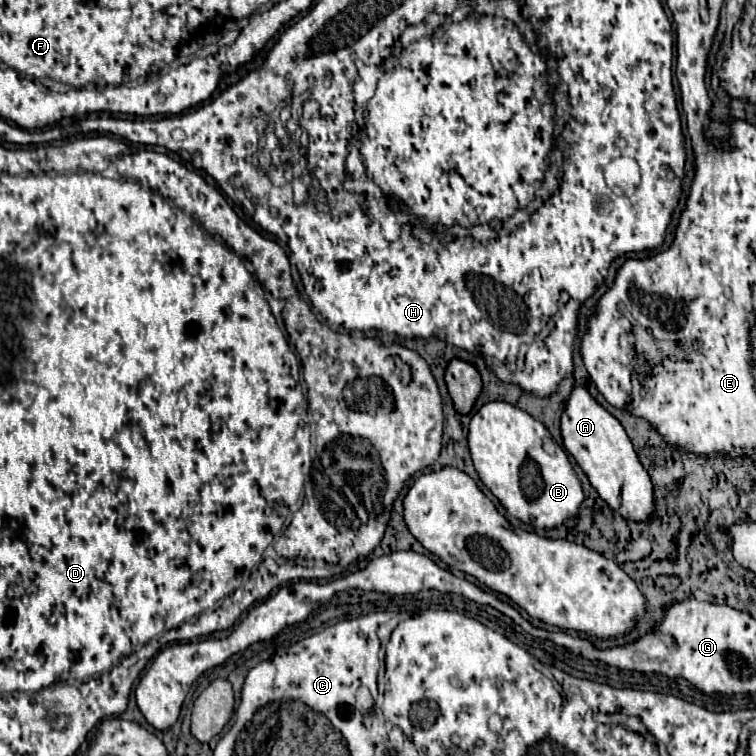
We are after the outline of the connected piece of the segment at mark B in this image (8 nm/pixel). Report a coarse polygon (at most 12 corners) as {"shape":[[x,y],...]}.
{"shape":[[488,401],[468,449],[480,481],[534,527],[578,515],[568,455],[530,413]]}

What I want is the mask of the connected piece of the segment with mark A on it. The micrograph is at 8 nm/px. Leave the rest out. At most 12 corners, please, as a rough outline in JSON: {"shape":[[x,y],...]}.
{"shape":[[584,385],[562,441],[622,517],[654,515],[652,481],[620,421]]}

